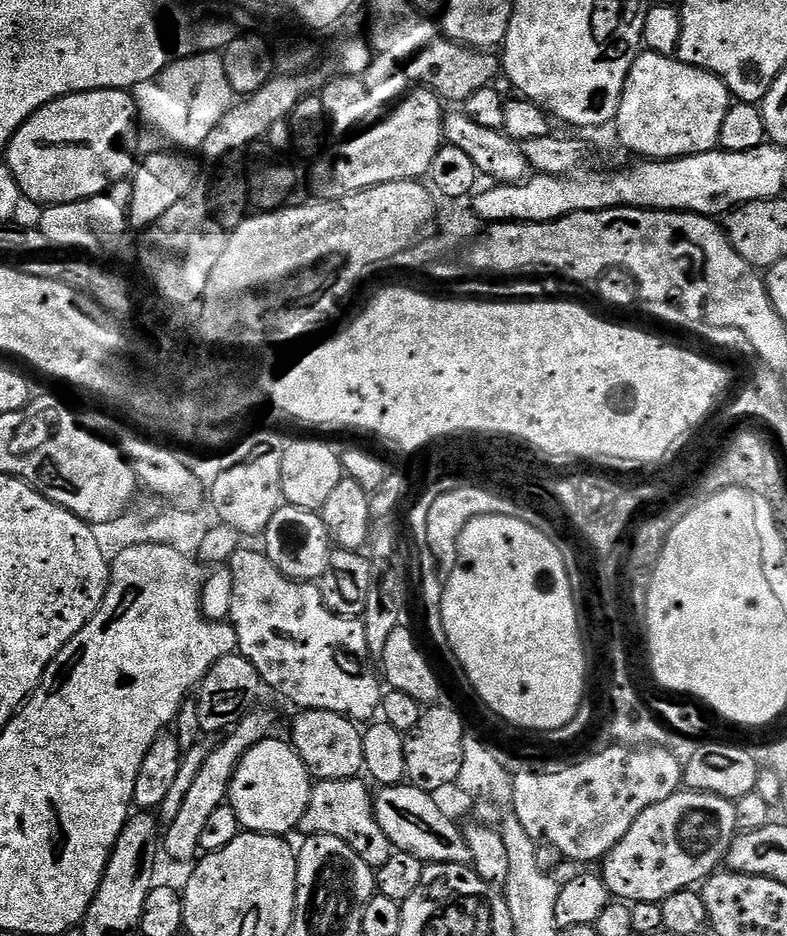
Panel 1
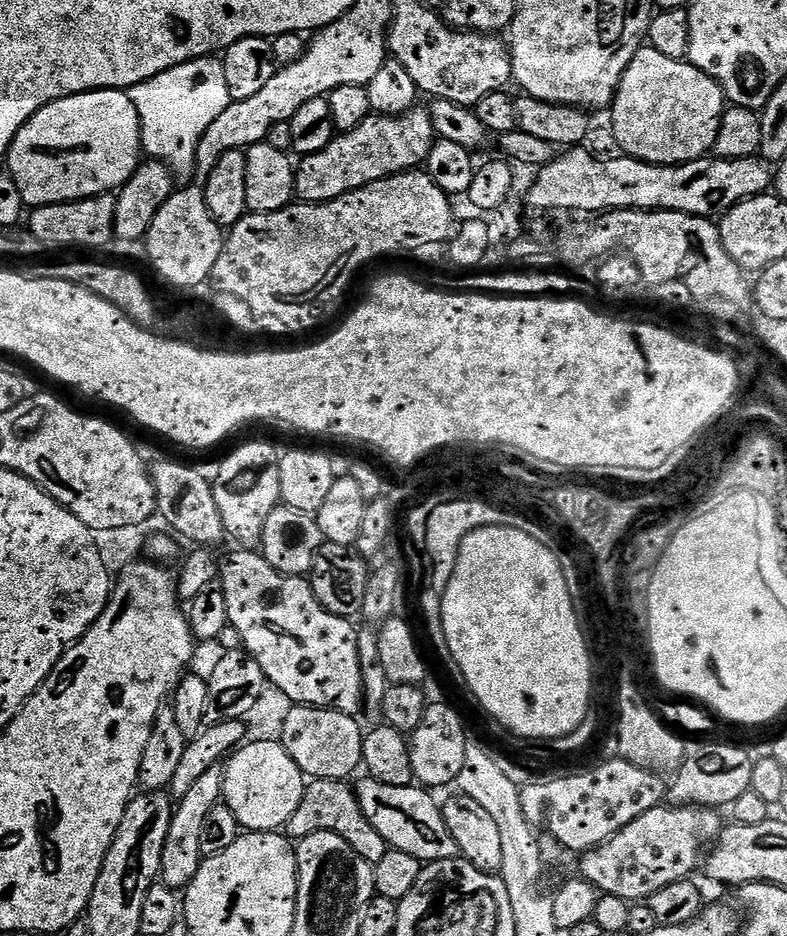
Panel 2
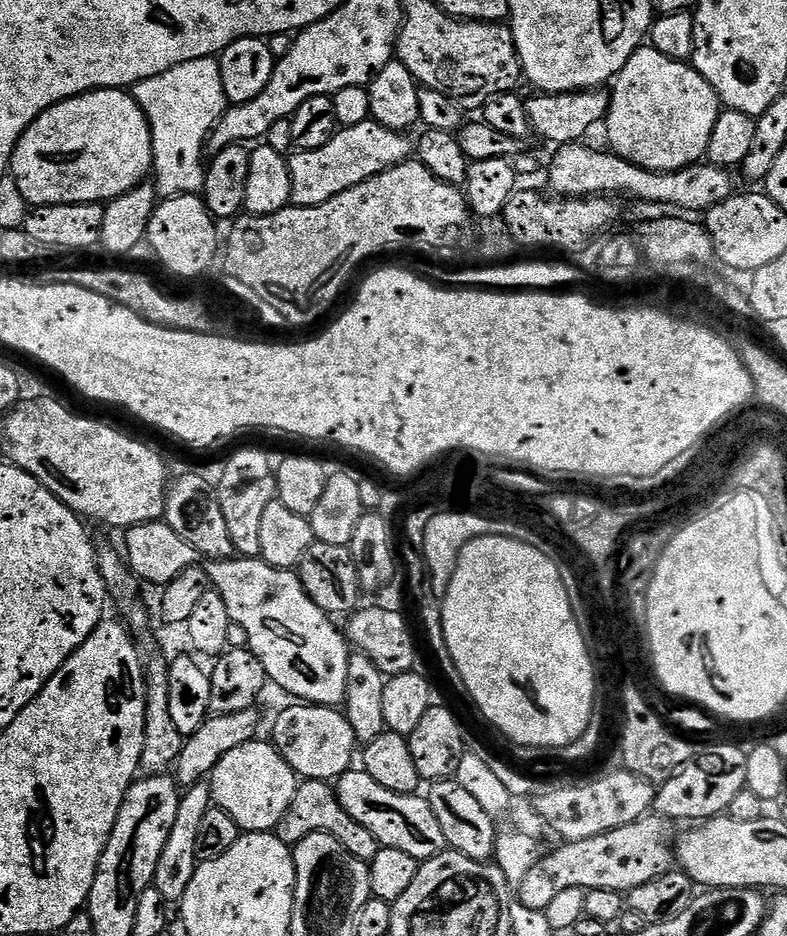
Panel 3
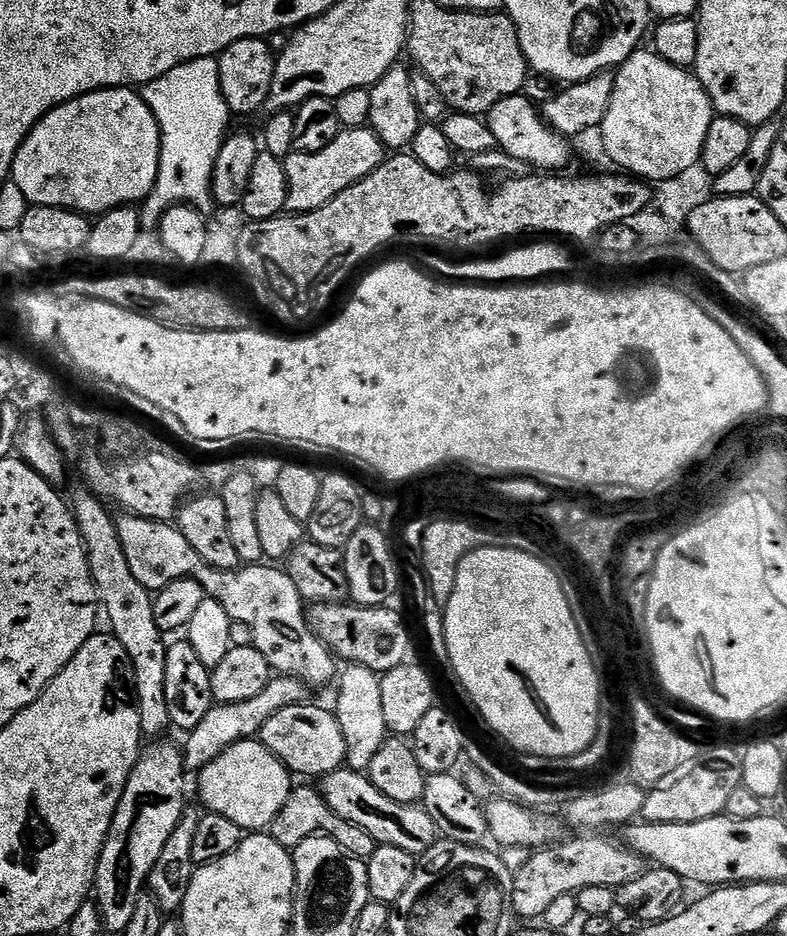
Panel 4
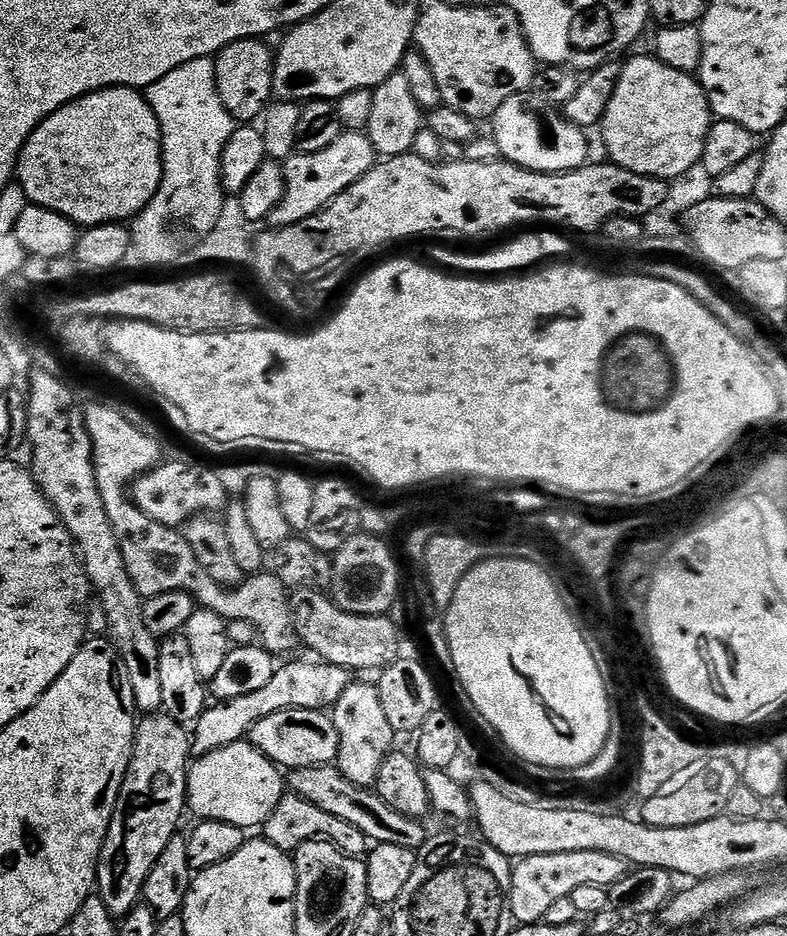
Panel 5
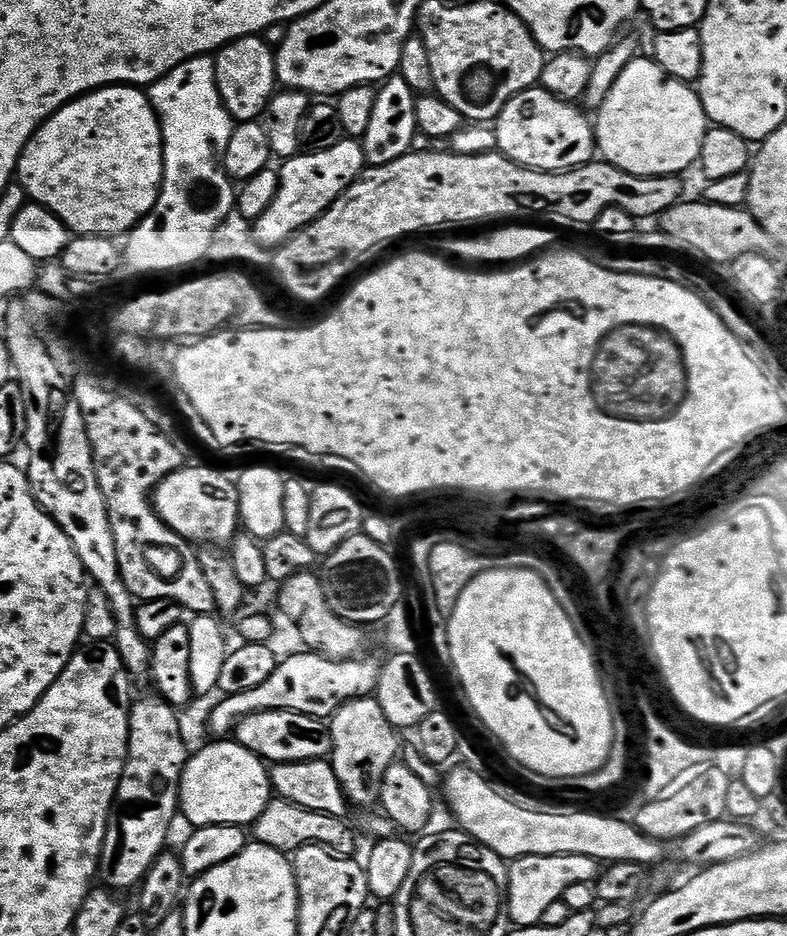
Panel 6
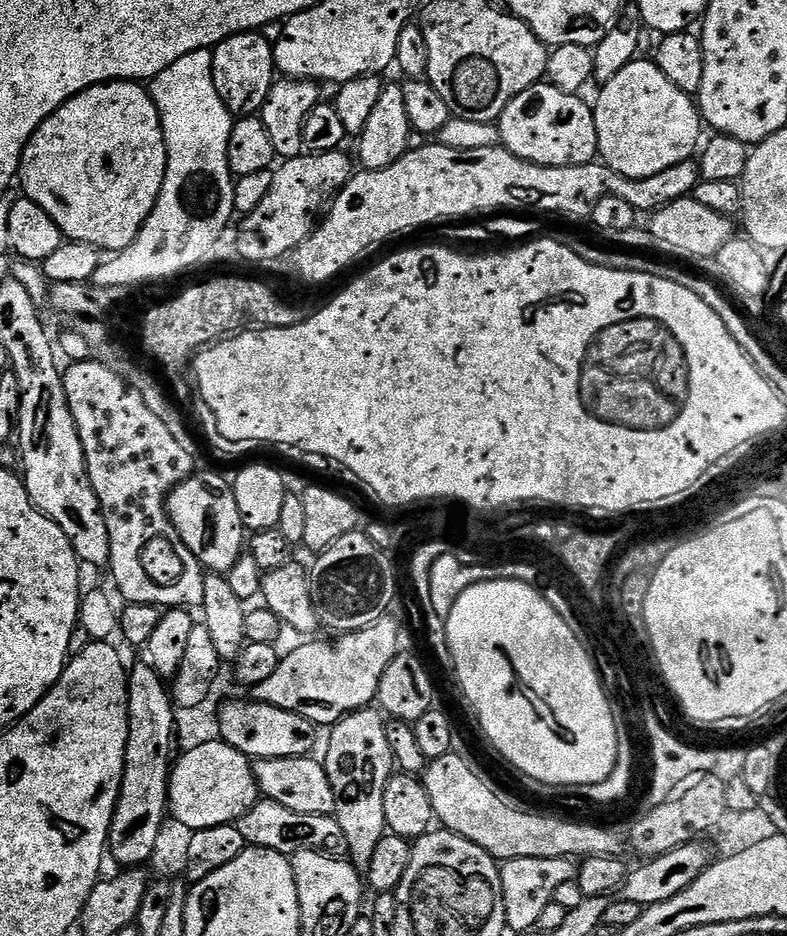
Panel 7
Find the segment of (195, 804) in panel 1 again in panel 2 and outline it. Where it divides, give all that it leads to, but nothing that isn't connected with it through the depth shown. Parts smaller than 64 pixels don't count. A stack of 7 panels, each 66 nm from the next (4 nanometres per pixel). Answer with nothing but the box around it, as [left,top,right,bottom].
[158,766,224,890]

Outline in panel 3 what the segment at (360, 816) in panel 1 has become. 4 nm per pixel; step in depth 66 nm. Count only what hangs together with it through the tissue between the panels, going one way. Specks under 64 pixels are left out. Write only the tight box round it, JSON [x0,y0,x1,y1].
[274,779,382,865]

